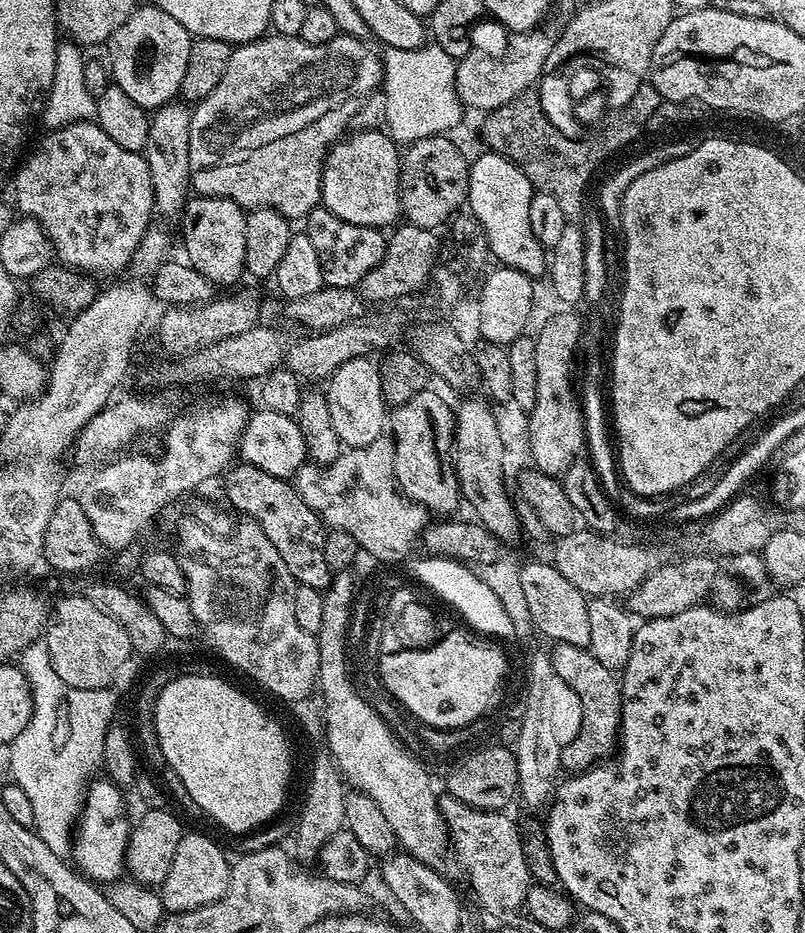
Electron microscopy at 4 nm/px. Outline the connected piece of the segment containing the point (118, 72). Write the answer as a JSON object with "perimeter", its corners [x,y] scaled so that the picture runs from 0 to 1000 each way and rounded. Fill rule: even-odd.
{"perimeter":[[[188,6],[170,8],[168,13],[142,32],[139,42],[133,44],[134,60],[139,63],[139,83],[138,85],[145,90],[160,105],[171,114],[180,118],[195,118],[204,111],[220,106],[226,84],[231,84],[231,71],[236,66],[236,49],[240,45],[240,38],[226,28],[217,19],[211,19],[206,11],[196,11]]]}

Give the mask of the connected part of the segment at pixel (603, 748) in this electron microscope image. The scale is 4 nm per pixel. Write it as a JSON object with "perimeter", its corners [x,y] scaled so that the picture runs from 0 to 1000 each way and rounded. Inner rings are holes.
{"perimeter":[[[687,689],[683,700],[693,727],[698,727],[698,731],[703,731],[703,735],[718,744],[718,752],[723,752],[723,778],[718,778],[713,795],[698,804],[696,814],[697,824],[702,829],[714,830],[754,816],[759,811],[755,809],[766,805],[773,765],[770,729],[766,721],[748,714],[730,695]]]}

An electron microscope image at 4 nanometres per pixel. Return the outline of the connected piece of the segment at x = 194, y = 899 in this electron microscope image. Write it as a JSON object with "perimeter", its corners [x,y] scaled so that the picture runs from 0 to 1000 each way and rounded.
{"perimeter":[[[239,890],[230,891],[216,914],[216,924],[211,924],[211,937],[206,937],[202,947],[198,949],[199,966],[210,979],[235,977],[263,969],[281,958],[287,936],[286,922],[278,919],[277,911],[261,897]]]}

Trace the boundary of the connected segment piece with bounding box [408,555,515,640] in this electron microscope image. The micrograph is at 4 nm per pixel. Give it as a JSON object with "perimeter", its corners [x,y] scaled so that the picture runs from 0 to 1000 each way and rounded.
{"perimeter":[[[523,596],[524,598],[514,601],[511,607],[507,607],[507,613],[509,609],[511,615],[524,626],[527,626],[534,633],[539,635],[547,642],[554,646],[564,650],[573,657],[573,663],[580,669],[583,673],[593,678],[612,682],[617,685],[624,686],[624,683],[630,682],[631,684],[640,683],[639,672],[636,666],[631,661],[629,655],[619,640],[611,636],[611,632],[599,624],[596,617],[585,609],[581,608],[576,602],[569,601],[561,598],[554,598],[548,596]]]}

